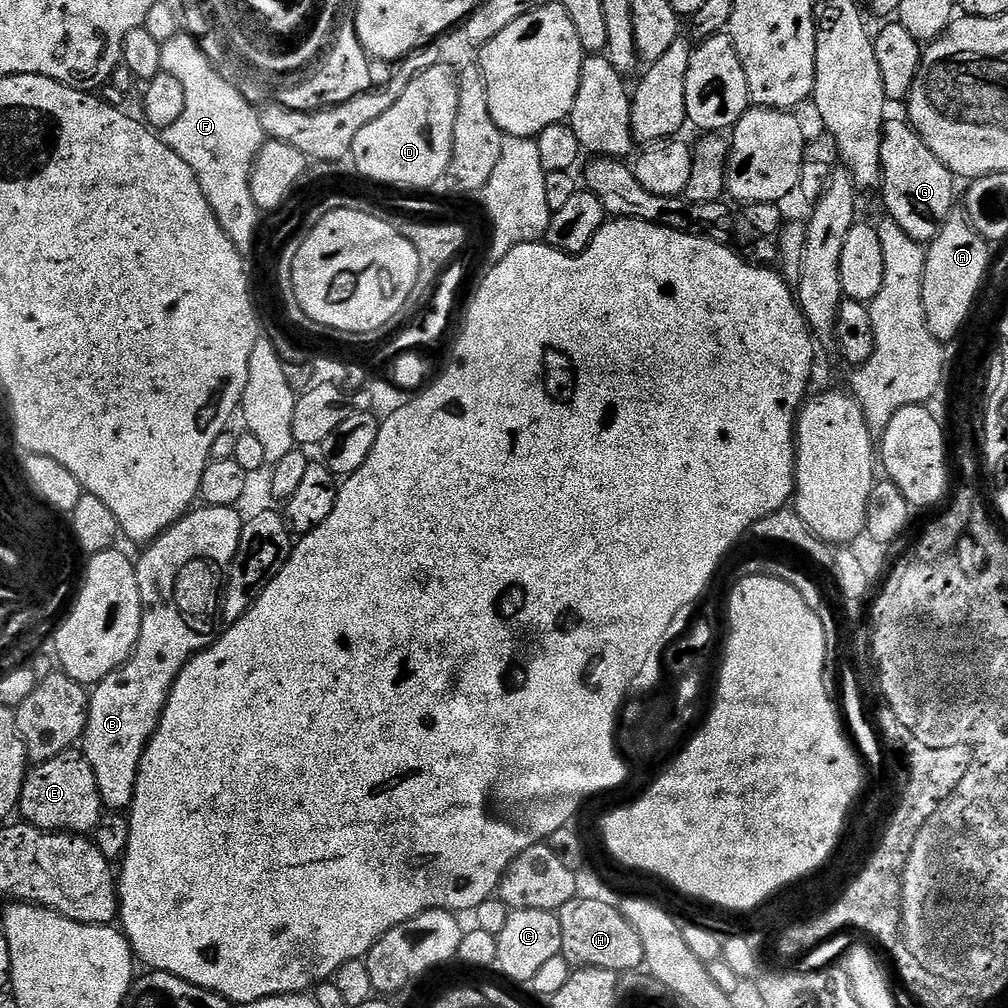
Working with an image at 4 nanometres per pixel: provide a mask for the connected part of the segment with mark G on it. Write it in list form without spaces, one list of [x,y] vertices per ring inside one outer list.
[[[892,118],[885,123],[880,170],[887,219],[902,226],[902,230],[921,246],[927,245],[953,215],[952,172],[945,164],[938,162],[934,150],[930,150],[930,146],[922,142],[920,135],[904,118]]]

